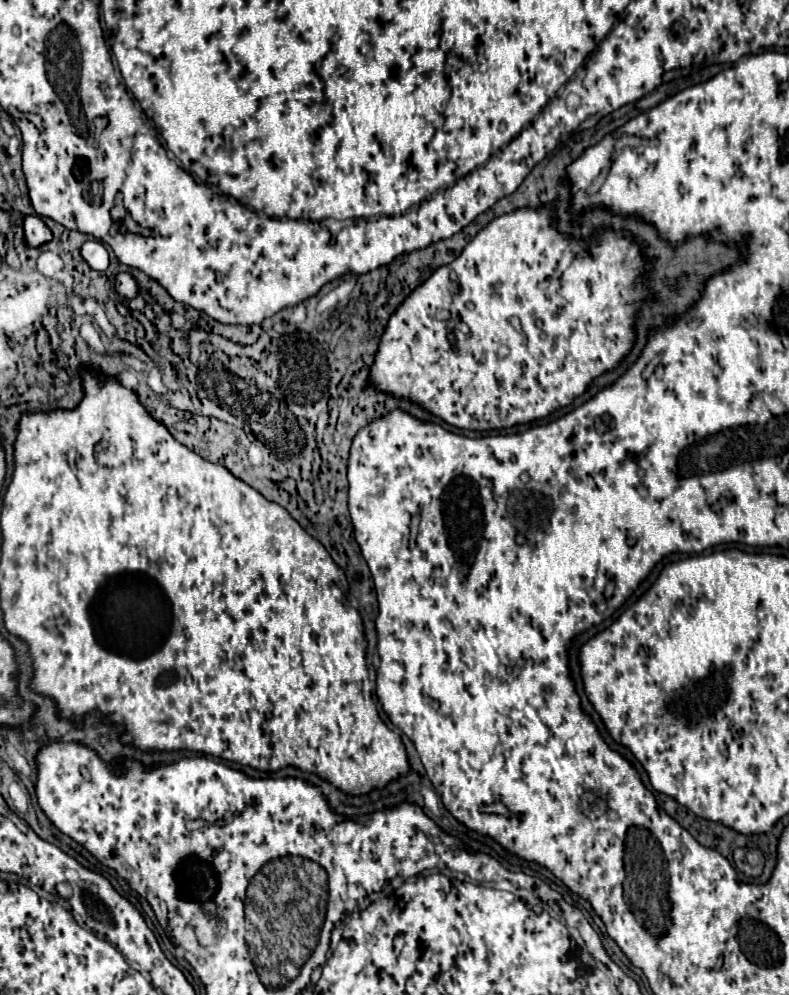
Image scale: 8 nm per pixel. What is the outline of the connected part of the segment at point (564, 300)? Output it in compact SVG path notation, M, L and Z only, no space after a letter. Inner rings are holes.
M544 206L542 210L530 210L530 208L522 208L504 216L494 218L486 228L482 228L476 236L476 240L472 240L468 244L468 248L464 248L464 252L446 268L438 268L428 282L424 282L422 286L418 286L404 302L402 306L394 312L392 320L388 320L388 328L384 330L384 340L380 340L380 352L376 352L376 364L372 366L372 382L384 390L390 392L394 396L404 396L410 398L418 404L422 404L426 410L430 410L432 414L440 416L442 420L446 420L448 424L462 428L462 430L500 430L500 428L510 428L516 424L524 424L524 422L532 422L538 418L548 416L550 412L568 406L576 396L584 394L586 388L590 386L590 382L604 374L606 370L612 370L622 356L632 348L634 342L634 314L638 310L638 302L642 298L642 284L640 284L640 272L644 268L644 262L640 258L640 246L634 244L630 238L626 238L624 234L614 234L610 230L602 230L600 236L596 238L596 242L592 246L586 246L584 242L576 242L570 240L562 234L558 234L554 230L554 216L550 206ZM450 270L456 274L456 280L450 278ZM444 308L450 312L450 322L446 320L438 320L436 318L436 310ZM458 320L466 322L470 328L470 336L456 332L458 338L458 352L452 350L452 344L448 342L448 324L456 324Z

